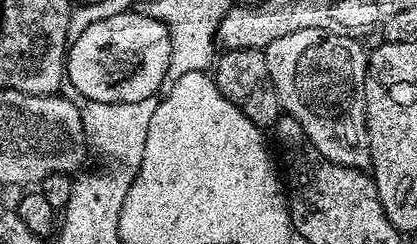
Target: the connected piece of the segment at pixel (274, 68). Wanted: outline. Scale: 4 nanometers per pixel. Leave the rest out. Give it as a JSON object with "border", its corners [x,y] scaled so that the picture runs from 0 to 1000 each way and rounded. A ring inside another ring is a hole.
{"border":[[[717,119],[717,135],[688,135],[688,152],[669,152],[669,168],[650,168],[650,184],[633,193],[635,246],[640,250],[640,299],[650,299],[650,332],[664,369],[664,393],[674,418],[681,467],[698,475],[727,529],[727,545],[739,561],[741,586],[755,594],[760,623],[791,652],[799,668],[811,668],[825,684],[854,684],[875,693],[887,680],[885,660],[885,549],[875,525],[875,279],[880,270],[878,197],[866,197],[868,180],[842,152],[813,152],[813,135],[784,135],[775,119]]]}

